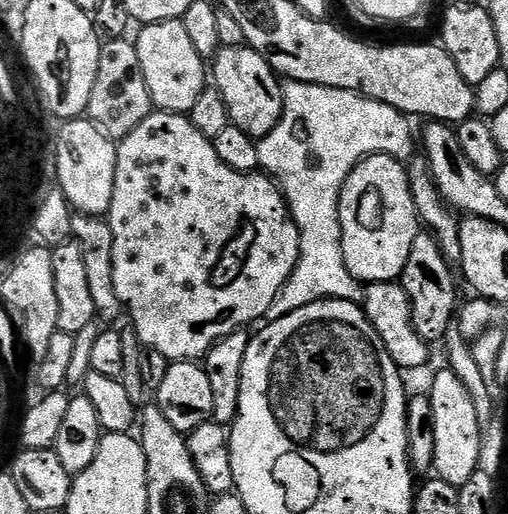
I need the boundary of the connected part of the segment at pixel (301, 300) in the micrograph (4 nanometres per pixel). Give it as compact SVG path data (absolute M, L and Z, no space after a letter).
M290 80L284 85L285 101L283 114L263 140L257 141L261 168L275 181L285 195L285 205L297 224L301 235L301 257L291 274L291 278L281 288L280 294L271 302L265 320L278 320L311 302L320 300L350 300L352 304L361 304L365 299L362 281L356 280L343 262L343 242L341 241L341 219L337 211L341 201L341 185L345 183L351 170L366 156L393 156L402 162L408 161L413 152L415 132L410 117L378 100L360 96L357 92L348 92L338 88L324 88L318 84L304 84Z

